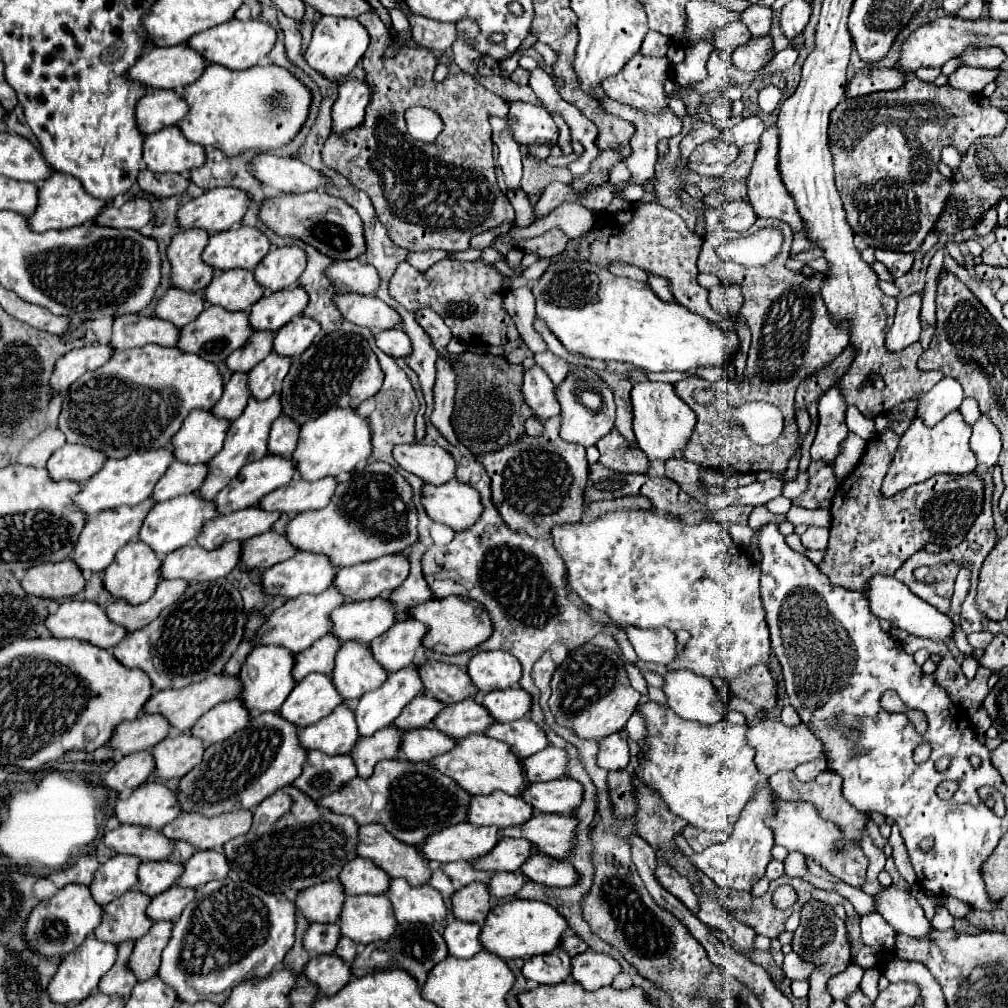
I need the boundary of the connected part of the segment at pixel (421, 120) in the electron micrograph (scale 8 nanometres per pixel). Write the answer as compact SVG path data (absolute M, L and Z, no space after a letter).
M420 106L406 112L406 124L410 136L420 142L434 142L442 130L442 120L438 118L438 114Z

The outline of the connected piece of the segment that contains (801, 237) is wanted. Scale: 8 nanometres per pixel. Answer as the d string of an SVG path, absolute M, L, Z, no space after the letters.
M802 226L802 230L794 236L794 242L792 242L792 250L790 250L790 254L796 256L796 254L800 254L800 252L804 252L804 250L808 250L808 248L812 248L812 244L808 244L806 228Z

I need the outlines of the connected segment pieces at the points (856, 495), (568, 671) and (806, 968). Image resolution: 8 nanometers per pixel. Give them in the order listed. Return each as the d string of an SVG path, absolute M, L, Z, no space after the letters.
M886 428L874 434L864 448L856 468L840 482L832 500L832 526L826 558L818 566L834 586L868 592L868 580L876 574L894 576L894 572L926 544L958 546L984 504L984 482L970 472L964 476L936 474L912 488L886 498L880 492L882 480L892 464L900 436Z
M584 644L576 650L572 650L566 656L566 660L556 668L556 672L552 676L552 696L550 696L548 704L550 704L550 710L556 716L556 722L560 726L574 730L580 738L590 738L590 740L598 742L604 736L620 732L626 726L628 718L632 716L632 712L638 706L638 700L640 700L640 694L630 686L622 656L618 652L614 652L612 648Z
M790 952L784 956L782 970L790 980L808 980L808 976L812 974L812 968L816 968L816 964L804 964L804 960L796 956L796 952Z

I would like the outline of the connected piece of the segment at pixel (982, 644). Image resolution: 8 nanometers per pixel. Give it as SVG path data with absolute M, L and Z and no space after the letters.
M974 632L974 634L968 634L968 642L978 650L984 650L990 642L992 642L992 634L988 634L988 632Z

